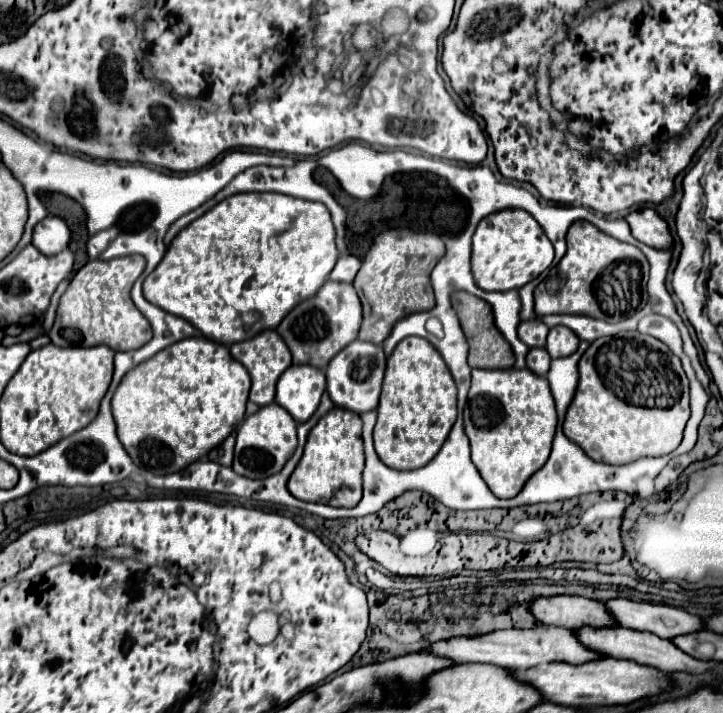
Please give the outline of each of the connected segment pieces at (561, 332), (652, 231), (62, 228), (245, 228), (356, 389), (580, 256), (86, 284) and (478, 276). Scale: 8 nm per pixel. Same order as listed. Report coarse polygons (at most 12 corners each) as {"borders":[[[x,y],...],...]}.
{"borders":[[[555,326],[547,336],[551,358],[577,350],[579,338],[565,326]],[[651,208],[625,216],[631,234],[653,248],[669,248],[665,220]],[[57,216],[33,228],[33,246],[41,254],[59,254],[71,232]],[[243,192],[173,238],[143,296],[231,346],[337,258],[325,204]],[[355,340],[327,366],[335,406],[377,408],[385,352]],[[591,222],[535,288],[535,314],[625,320],[649,262]],[[139,254],[91,260],[61,296],[55,346],[137,350]],[[525,210],[485,216],[471,268],[487,292],[519,290],[553,262]]]}

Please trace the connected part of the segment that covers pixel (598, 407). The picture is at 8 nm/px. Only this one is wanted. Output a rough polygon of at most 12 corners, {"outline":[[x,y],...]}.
{"outline":[[641,332],[579,360],[563,432],[597,462],[673,452],[681,360]]}

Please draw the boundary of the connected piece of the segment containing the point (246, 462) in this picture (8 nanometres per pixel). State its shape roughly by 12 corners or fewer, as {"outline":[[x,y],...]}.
{"outline":[[279,404],[237,430],[233,470],[267,478],[297,446],[297,422]]}

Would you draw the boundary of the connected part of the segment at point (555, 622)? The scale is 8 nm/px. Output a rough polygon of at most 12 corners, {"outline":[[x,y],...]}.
{"outline":[[537,596],[529,610],[545,626],[615,626],[603,602]]}

